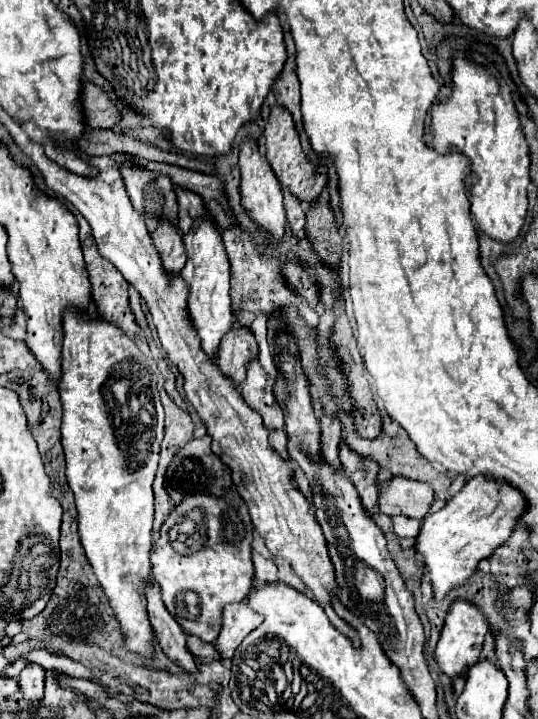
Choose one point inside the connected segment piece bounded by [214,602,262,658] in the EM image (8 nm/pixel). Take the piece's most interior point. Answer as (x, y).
(238, 620)

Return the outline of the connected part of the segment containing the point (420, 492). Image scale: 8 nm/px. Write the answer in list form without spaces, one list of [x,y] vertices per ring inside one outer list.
[[[392,476],[378,480],[378,502],[380,512],[388,516],[404,514],[416,520],[422,520],[428,514],[428,508],[434,500],[434,492],[428,484],[408,480],[404,476]]]

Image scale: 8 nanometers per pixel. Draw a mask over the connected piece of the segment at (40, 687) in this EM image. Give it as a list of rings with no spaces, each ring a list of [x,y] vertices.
[[[30,664],[28,668],[24,668],[20,672],[18,684],[20,684],[20,690],[26,696],[26,700],[30,700],[30,702],[42,700],[42,696],[44,696],[44,674],[46,674],[46,670],[38,664]]]

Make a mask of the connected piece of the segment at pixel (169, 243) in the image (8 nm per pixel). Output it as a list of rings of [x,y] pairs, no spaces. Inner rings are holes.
[[[160,222],[156,232],[152,234],[154,248],[160,254],[164,272],[168,276],[178,276],[186,262],[186,250],[182,244],[182,236],[178,234],[178,228],[170,226],[168,222]]]

